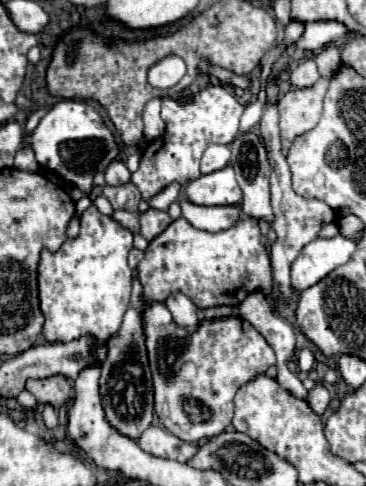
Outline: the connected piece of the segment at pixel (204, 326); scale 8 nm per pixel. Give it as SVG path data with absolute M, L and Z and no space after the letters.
M146 301L146 317L142 317L142 329L146 333L146 349L148 361L154 377L154 401L156 401L156 415L160 423L180 437L186 443L198 443L200 439L210 439L222 433L234 413L234 395L236 391L260 377L270 365L276 365L276 355L266 339L248 323L238 317L224 317L216 321L200 323L196 333L186 333L172 321L170 311L166 305L156 301Z

